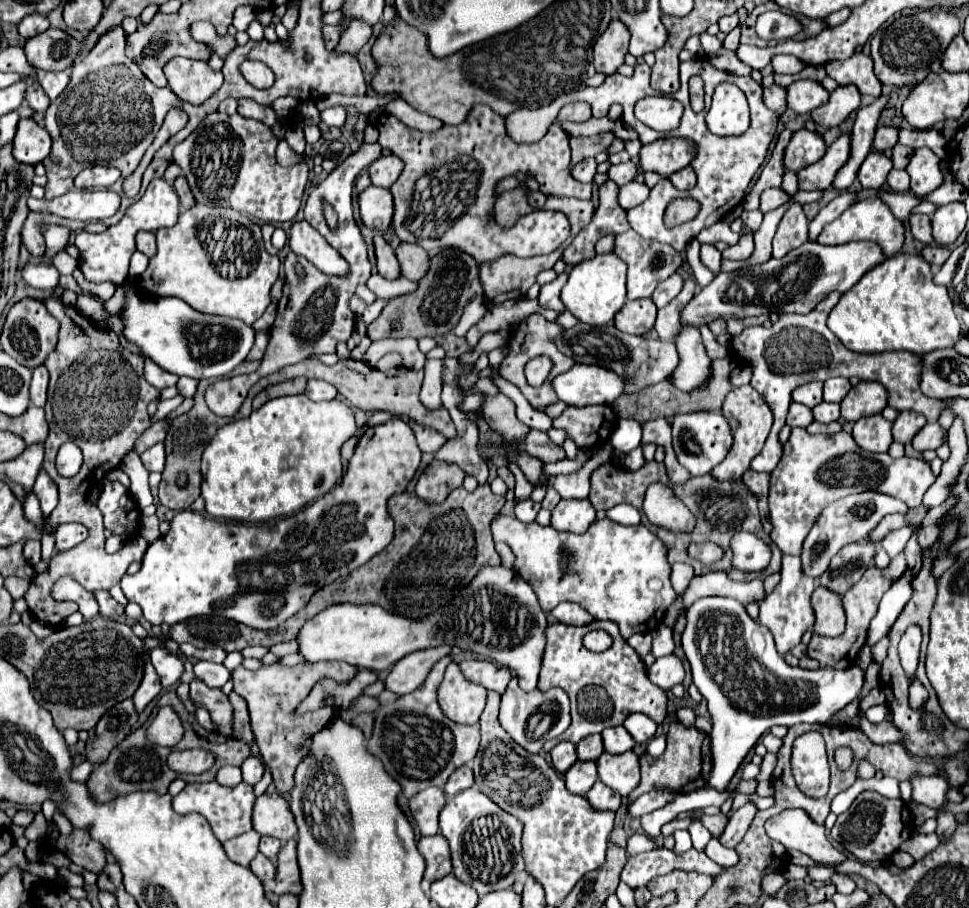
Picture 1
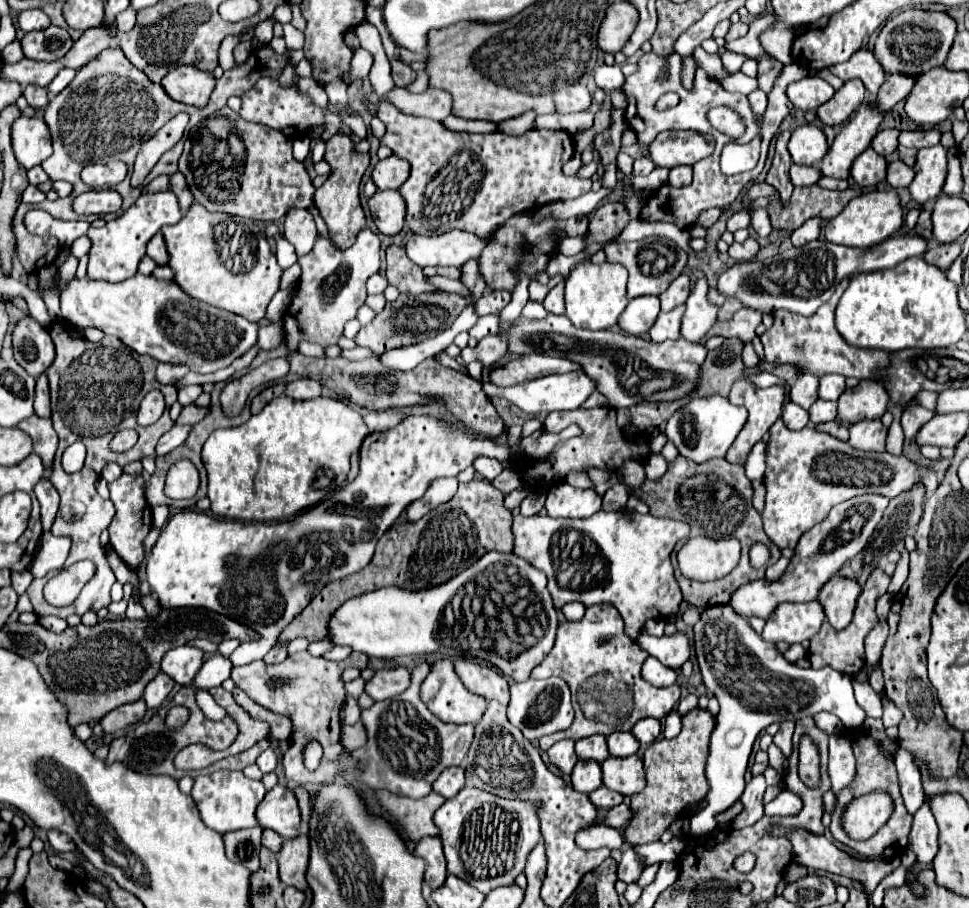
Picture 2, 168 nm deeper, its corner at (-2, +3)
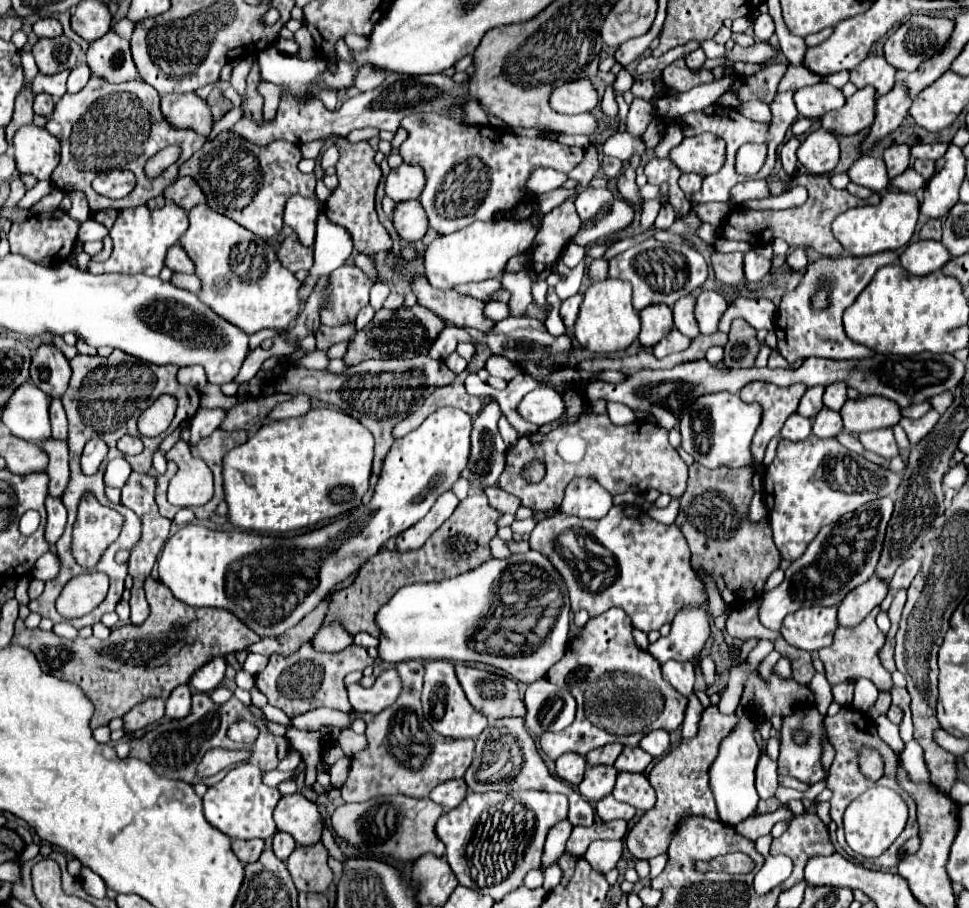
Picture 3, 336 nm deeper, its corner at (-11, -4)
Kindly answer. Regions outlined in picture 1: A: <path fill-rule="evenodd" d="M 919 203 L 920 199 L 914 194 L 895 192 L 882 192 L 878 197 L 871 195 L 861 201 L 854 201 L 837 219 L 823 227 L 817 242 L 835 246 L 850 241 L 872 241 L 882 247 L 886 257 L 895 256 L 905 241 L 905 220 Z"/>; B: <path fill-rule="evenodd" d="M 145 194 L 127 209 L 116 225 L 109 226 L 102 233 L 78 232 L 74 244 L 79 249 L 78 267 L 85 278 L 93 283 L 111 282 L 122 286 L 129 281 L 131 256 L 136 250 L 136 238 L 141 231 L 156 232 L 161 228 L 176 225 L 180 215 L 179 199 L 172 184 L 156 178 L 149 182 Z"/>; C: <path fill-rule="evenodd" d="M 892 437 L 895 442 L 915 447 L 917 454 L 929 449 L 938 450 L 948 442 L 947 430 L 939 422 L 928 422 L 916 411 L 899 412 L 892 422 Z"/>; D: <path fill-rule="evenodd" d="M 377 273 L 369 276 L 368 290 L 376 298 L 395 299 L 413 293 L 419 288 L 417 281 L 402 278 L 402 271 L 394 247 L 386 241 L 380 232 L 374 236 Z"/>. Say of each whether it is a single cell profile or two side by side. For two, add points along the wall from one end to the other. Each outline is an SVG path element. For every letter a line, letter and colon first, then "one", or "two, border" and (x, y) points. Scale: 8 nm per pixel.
A: two, border (880, 196), (892, 214), (904, 223)
B: one
C: two, border (928, 422), (911, 439), (910, 445)
D: two, border (377, 272), (384, 278), (401, 278)

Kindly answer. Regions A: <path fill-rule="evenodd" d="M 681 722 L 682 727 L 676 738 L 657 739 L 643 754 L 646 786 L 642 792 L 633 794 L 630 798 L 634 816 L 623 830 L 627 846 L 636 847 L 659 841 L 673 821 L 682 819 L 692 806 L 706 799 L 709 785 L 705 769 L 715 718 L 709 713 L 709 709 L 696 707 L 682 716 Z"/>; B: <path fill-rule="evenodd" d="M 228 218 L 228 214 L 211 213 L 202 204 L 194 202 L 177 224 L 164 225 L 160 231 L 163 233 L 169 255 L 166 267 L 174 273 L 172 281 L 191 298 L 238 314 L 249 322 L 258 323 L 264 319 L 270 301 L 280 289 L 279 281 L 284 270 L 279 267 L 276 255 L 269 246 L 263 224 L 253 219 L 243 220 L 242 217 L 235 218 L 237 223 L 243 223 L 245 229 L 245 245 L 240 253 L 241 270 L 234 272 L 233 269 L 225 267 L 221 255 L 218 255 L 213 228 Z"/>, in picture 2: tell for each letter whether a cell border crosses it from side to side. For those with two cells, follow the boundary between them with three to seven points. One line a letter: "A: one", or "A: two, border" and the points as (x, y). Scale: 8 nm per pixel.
A: one
B: one

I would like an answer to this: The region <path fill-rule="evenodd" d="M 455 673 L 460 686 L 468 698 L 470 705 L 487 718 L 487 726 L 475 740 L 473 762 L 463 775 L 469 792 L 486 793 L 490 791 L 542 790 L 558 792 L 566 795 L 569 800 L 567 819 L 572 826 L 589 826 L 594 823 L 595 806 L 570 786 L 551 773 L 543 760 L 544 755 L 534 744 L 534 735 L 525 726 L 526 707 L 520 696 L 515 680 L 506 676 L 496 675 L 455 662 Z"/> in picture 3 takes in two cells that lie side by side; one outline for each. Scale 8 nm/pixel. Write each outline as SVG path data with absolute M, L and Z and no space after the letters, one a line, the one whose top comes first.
M455 662L455 673L470 705L487 720L525 718L526 707L515 680Z
M505 717L489 720L480 736L475 740L473 762L463 775L469 792L486 793L490 791L519 791L542 790L558 792L566 795L569 800L567 819L572 826L589 826L594 823L595 806L577 792L576 787L570 786L551 773L543 760L544 755L534 744L534 735L530 734L525 726L525 718Z

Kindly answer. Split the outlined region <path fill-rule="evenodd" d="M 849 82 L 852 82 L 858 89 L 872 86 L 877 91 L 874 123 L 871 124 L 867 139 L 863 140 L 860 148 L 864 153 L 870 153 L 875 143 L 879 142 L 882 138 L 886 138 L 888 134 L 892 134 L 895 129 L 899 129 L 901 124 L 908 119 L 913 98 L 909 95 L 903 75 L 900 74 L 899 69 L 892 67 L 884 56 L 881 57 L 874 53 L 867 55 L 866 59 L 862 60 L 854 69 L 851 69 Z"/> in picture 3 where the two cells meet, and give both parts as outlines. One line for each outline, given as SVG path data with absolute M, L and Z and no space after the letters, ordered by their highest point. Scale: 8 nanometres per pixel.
M871 53L858 66L851 69L850 81L858 89L872 86L877 94L884 95L892 90L900 75L899 69L892 67L884 56Z
M900 74L892 90L884 95L877 94L874 123L871 124L867 139L863 140L860 149L864 153L870 153L875 143L899 129L909 117L912 102L913 98L909 95L903 75Z

